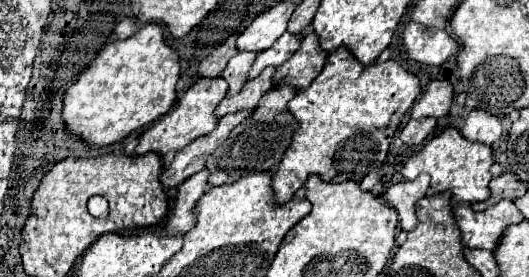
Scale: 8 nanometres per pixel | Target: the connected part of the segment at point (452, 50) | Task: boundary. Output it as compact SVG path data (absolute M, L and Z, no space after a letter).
M415 22L407 24L403 44L409 58L425 64L443 64L447 58L459 54L459 44L445 30L425 28Z

